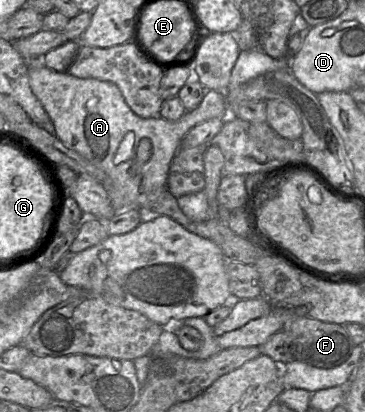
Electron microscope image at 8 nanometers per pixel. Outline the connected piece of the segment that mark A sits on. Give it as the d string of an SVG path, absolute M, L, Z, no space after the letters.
M42 58L26 60L28 78L32 92L49 115L55 129L55 136L68 148L76 151L107 175L107 189L112 206L116 212L141 209L150 192L166 188L173 158L181 147L181 140L196 125L213 118L228 116L224 91L206 90L200 105L186 113L177 121L161 117L141 118L126 103L122 92L112 82L95 78L78 78L68 72L57 72L42 64Z

